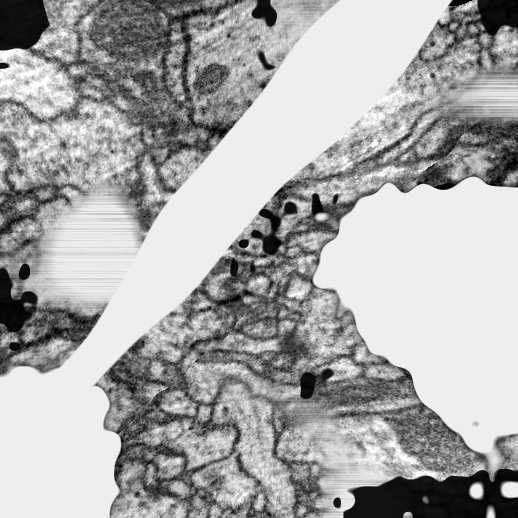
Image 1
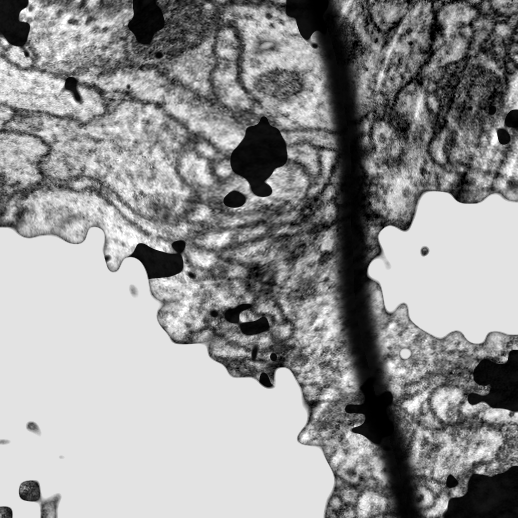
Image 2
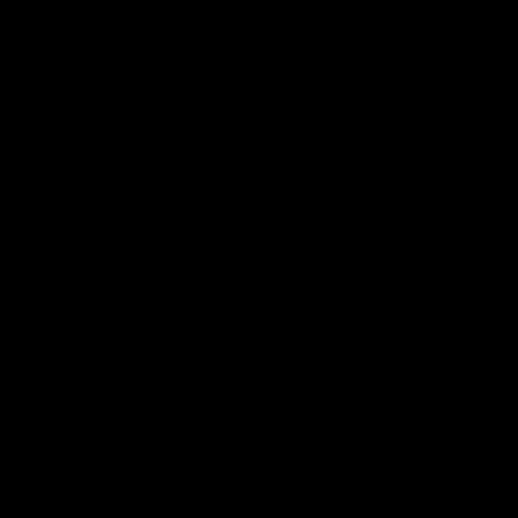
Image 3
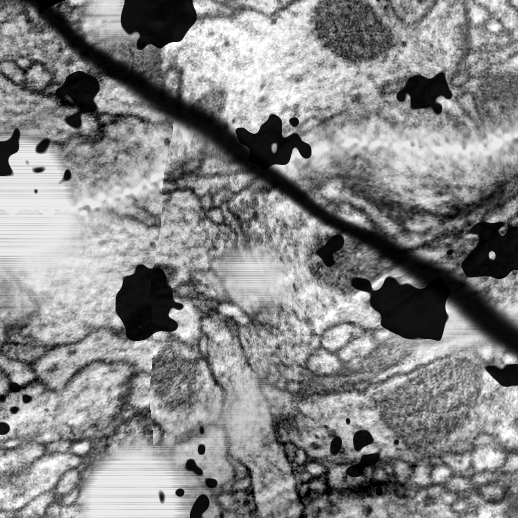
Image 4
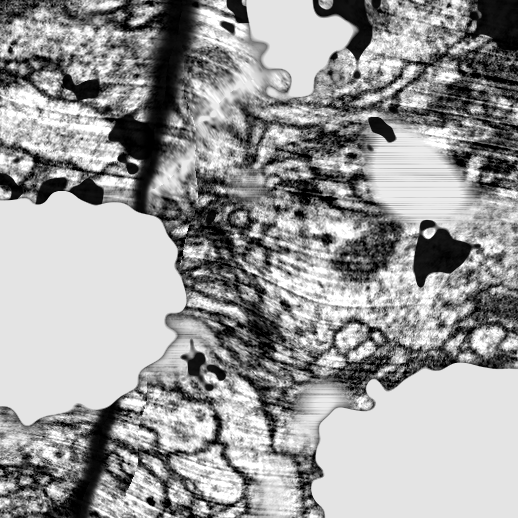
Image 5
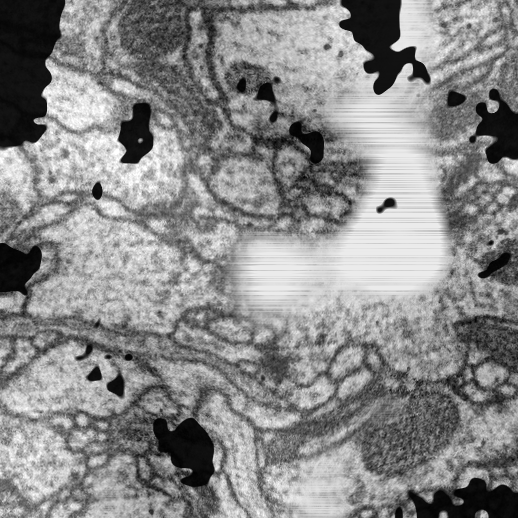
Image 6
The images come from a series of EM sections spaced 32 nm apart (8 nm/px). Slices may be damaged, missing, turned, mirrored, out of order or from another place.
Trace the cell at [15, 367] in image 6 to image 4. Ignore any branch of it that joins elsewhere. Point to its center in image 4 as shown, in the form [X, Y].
[21, 375]

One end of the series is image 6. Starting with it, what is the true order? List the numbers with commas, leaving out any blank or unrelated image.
6, 1, 5, 2, 4

